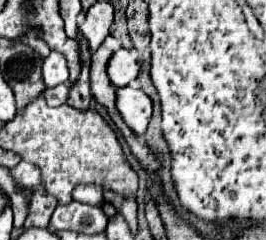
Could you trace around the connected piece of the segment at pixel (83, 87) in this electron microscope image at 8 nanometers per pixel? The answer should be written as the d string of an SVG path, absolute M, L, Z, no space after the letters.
M81 40L79 50L81 50L81 58L83 58L81 76L75 82L75 86L71 86L71 94L69 94L67 104L77 110L87 110L89 102L91 102L91 88L89 88L89 52L87 52L85 40Z

